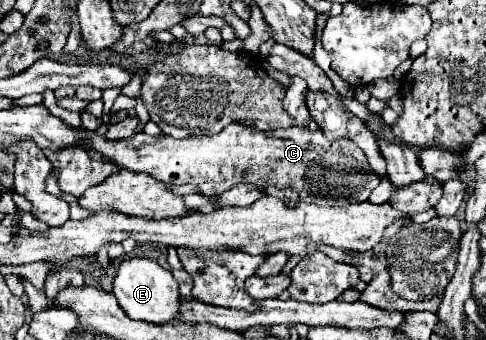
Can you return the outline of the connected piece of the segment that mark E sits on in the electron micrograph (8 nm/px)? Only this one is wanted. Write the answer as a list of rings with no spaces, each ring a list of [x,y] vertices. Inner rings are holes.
[[[148,257],[124,259],[118,265],[112,293],[118,299],[118,305],[126,311],[126,315],[130,319],[166,323],[166,321],[172,321],[180,309],[180,303],[178,303],[180,293],[178,293],[176,279],[172,277],[172,273],[168,269],[160,267],[154,259],[148,259]]]

